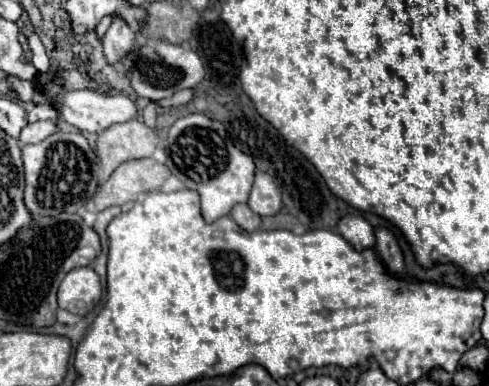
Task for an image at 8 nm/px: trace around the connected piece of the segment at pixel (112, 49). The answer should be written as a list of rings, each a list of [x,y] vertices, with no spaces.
[[[114,18],[108,32],[102,38],[102,46],[108,62],[112,64],[120,62],[120,58],[128,54],[128,50],[132,50],[134,40],[136,40],[134,30],[122,18]]]

